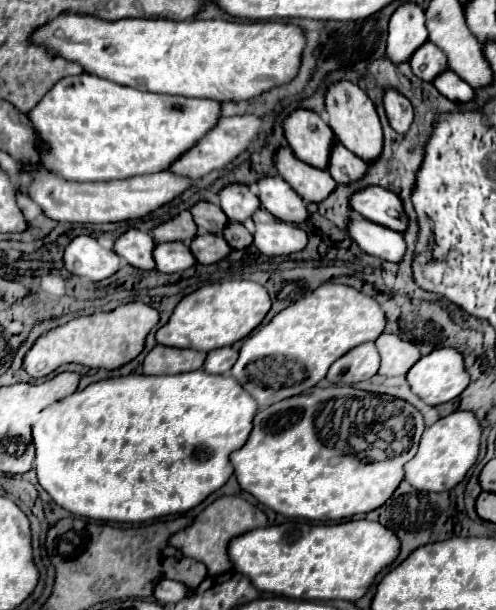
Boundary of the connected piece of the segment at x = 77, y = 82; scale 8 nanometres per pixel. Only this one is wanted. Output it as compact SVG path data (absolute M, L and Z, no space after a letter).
M80 74L56 82L56 86L28 116L38 130L40 140L48 144L48 150L42 152L42 162L46 164L46 168L74 182L108 182L140 174L154 174L172 166L178 156L194 148L194 144L218 124L222 114L220 102L216 100L152 94L130 86L118 86L98 76Z

